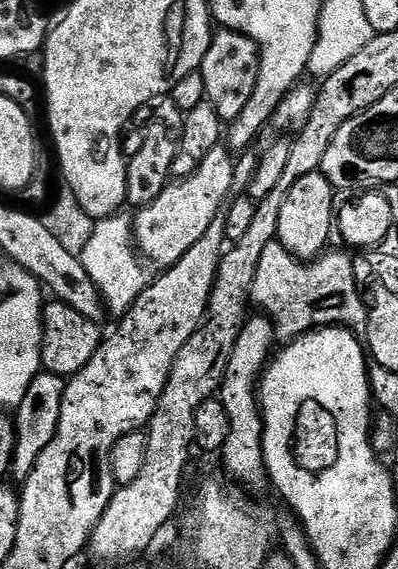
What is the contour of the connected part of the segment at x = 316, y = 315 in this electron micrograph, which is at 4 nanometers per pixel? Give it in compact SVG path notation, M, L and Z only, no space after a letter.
M276 240L268 244L260 256L260 268L256 268L256 280L252 280L250 301L270 319L275 335L282 340L293 340L324 326L351 327L354 322L361 323L366 319L363 295L353 264L354 258L338 248L323 252L317 258L303 260Z

